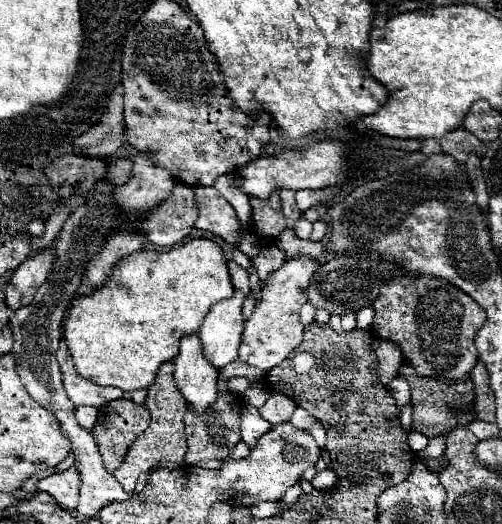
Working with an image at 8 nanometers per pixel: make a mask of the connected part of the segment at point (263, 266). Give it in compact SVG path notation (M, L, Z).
M272 246L272 248L264 250L262 254L258 254L256 258L252 258L252 264L258 270L258 278L266 280L272 272L276 272L284 264L284 260L286 260L286 254L280 248Z

